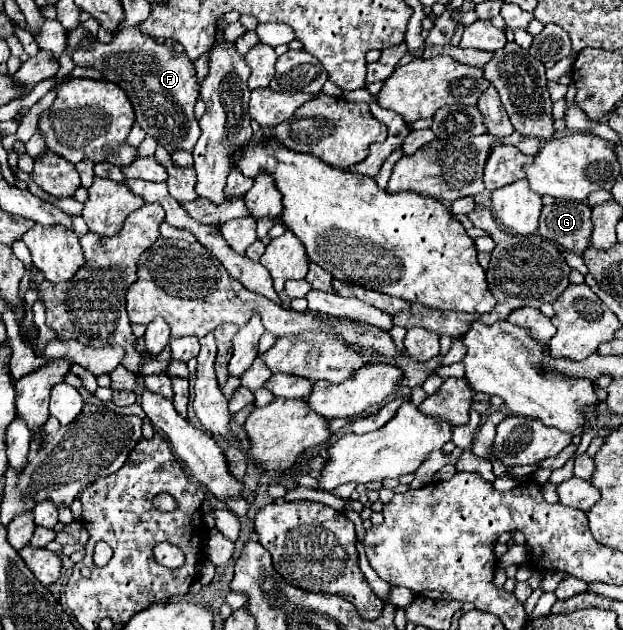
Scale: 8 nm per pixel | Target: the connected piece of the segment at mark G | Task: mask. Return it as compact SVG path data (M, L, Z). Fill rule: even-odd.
M556 201L554 205L546 205L540 215L540 227L538 233L554 241L556 245L564 247L570 253L582 255L588 245L590 245L590 235L592 235L592 221L590 221L590 205L586 201Z

